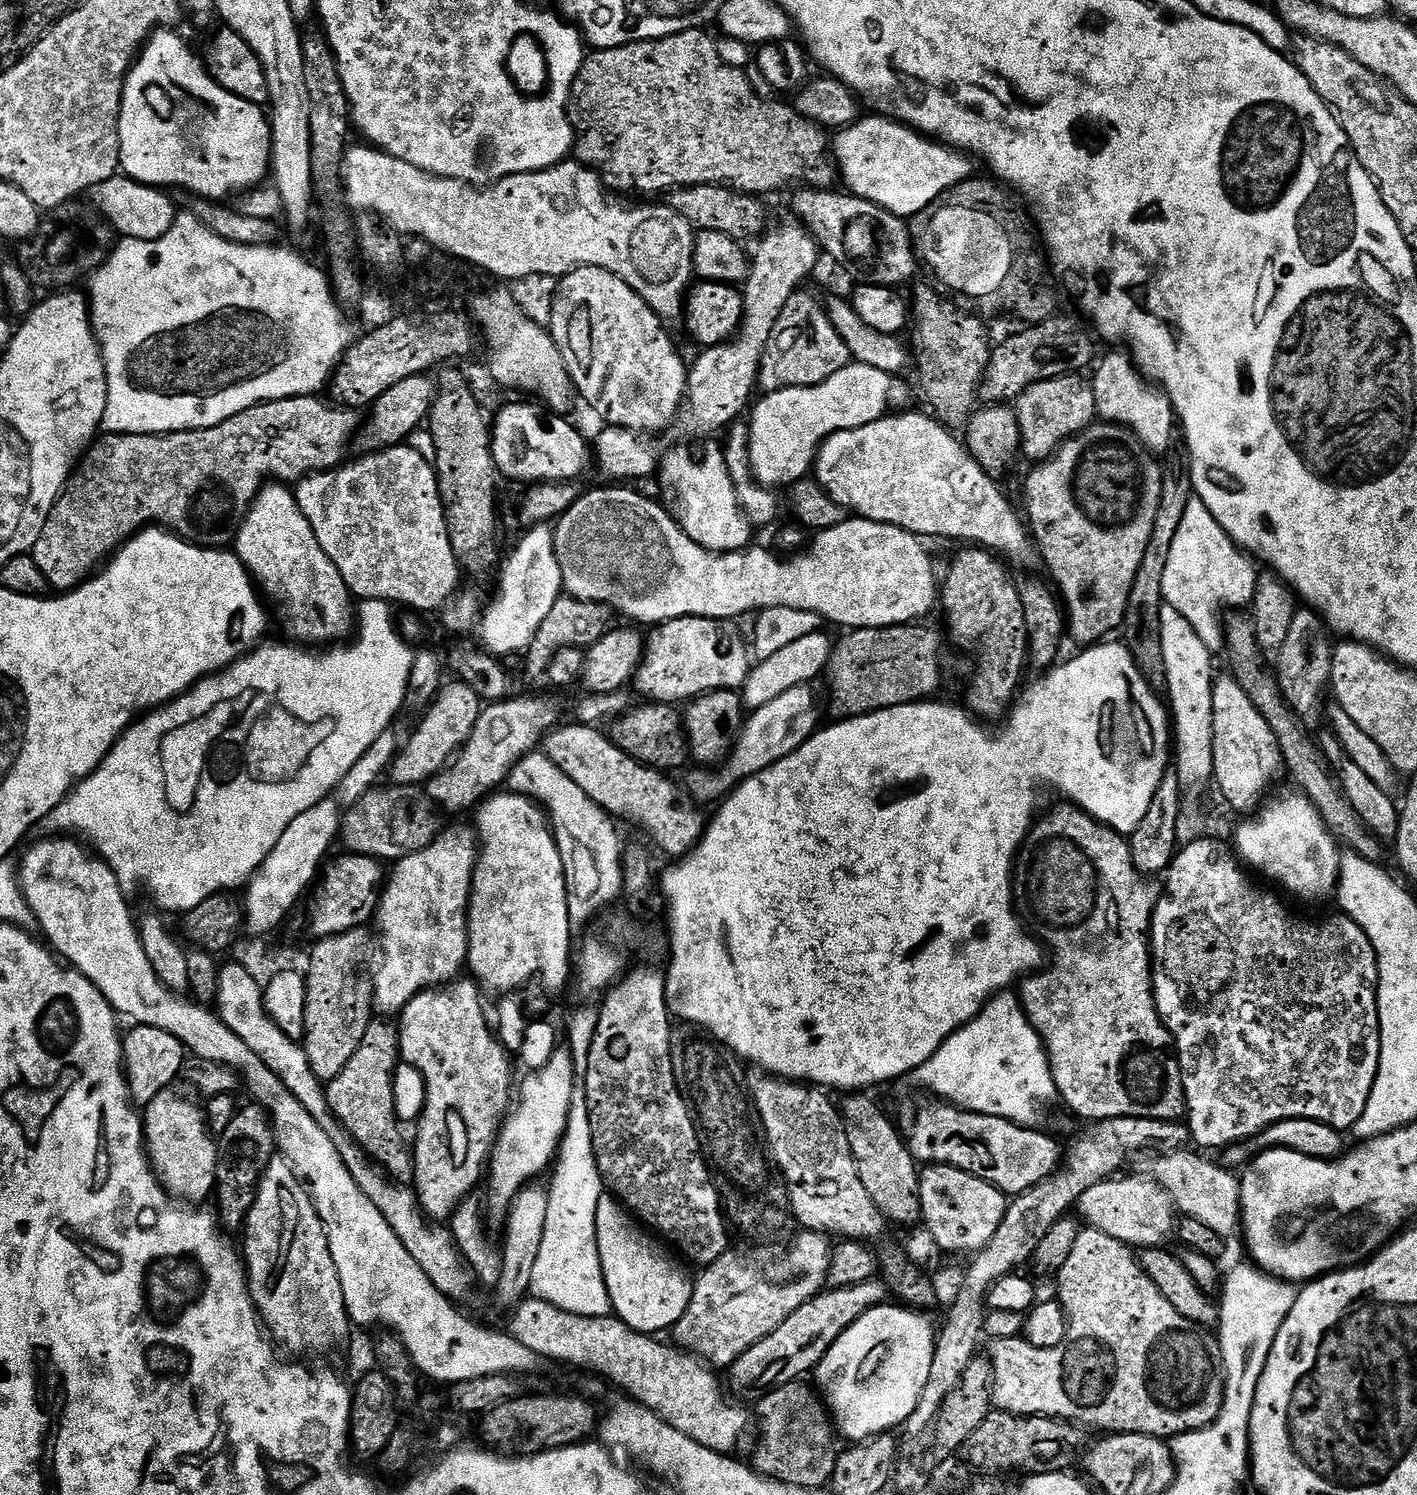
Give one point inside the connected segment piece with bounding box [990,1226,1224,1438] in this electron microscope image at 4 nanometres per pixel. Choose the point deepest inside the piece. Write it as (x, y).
(1129, 1363)

